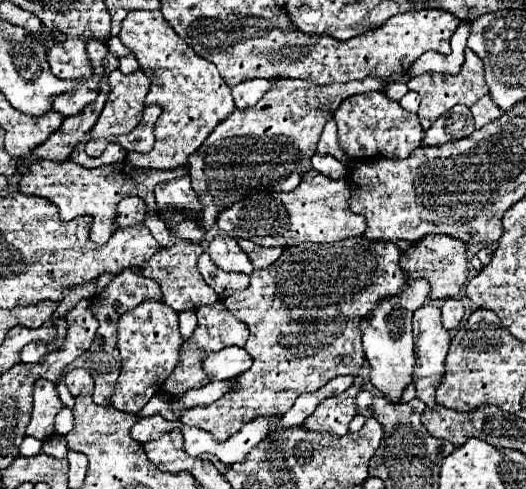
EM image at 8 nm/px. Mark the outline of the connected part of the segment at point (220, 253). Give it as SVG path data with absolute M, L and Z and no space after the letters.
M223 234L217 236L209 248L207 248L211 260L225 272L243 272L243 274L251 274L253 272L253 264L247 258L247 254L239 248L237 240Z

